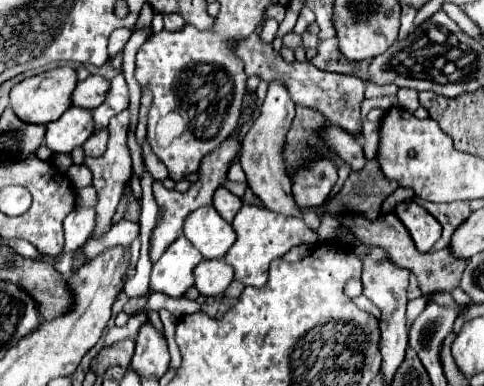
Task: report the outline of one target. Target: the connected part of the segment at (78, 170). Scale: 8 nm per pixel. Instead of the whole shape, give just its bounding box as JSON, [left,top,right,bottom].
[65,165,91,189]

